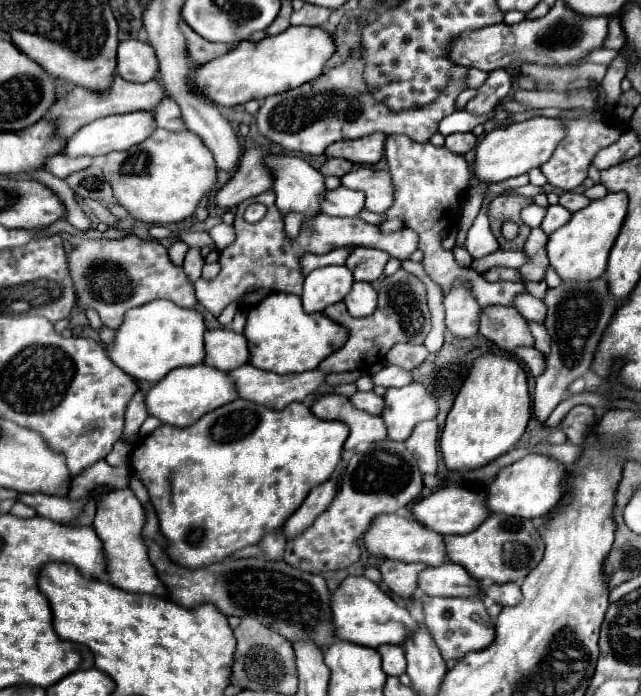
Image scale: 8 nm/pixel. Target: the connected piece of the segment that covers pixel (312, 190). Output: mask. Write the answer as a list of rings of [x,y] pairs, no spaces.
[[[269,155],[267,165],[273,169],[275,173],[275,183],[273,183],[273,191],[277,195],[275,205],[281,211],[281,215],[287,215],[291,211],[303,213],[303,225],[311,223],[319,213],[321,213],[321,201],[325,199],[325,179],[323,175],[313,169],[307,161],[299,159],[299,157],[289,157],[289,155]]]

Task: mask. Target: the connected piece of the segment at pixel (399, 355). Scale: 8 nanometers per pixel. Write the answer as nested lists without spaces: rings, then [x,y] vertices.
[[[397,343],[385,355],[389,365],[399,365],[409,371],[419,367],[425,361],[425,357],[427,357],[427,349],[423,345],[411,345],[411,343]]]

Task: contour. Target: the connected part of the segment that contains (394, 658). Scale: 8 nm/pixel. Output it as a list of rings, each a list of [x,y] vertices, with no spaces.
[[[381,645],[377,651],[379,651],[381,657],[383,657],[383,671],[385,671],[387,675],[399,677],[399,675],[405,673],[407,661],[405,661],[405,651],[403,651],[403,647],[399,647],[399,645]]]

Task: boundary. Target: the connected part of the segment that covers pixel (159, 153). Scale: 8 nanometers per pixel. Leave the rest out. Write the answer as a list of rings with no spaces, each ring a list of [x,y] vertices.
[[[155,129],[149,139],[139,145],[133,145],[127,151],[113,151],[105,157],[105,177],[113,187],[119,205],[123,205],[135,219],[145,223],[177,223],[195,213],[201,199],[207,197],[217,185],[217,165],[213,161],[213,153],[209,153],[207,145],[191,131],[167,131]]]

